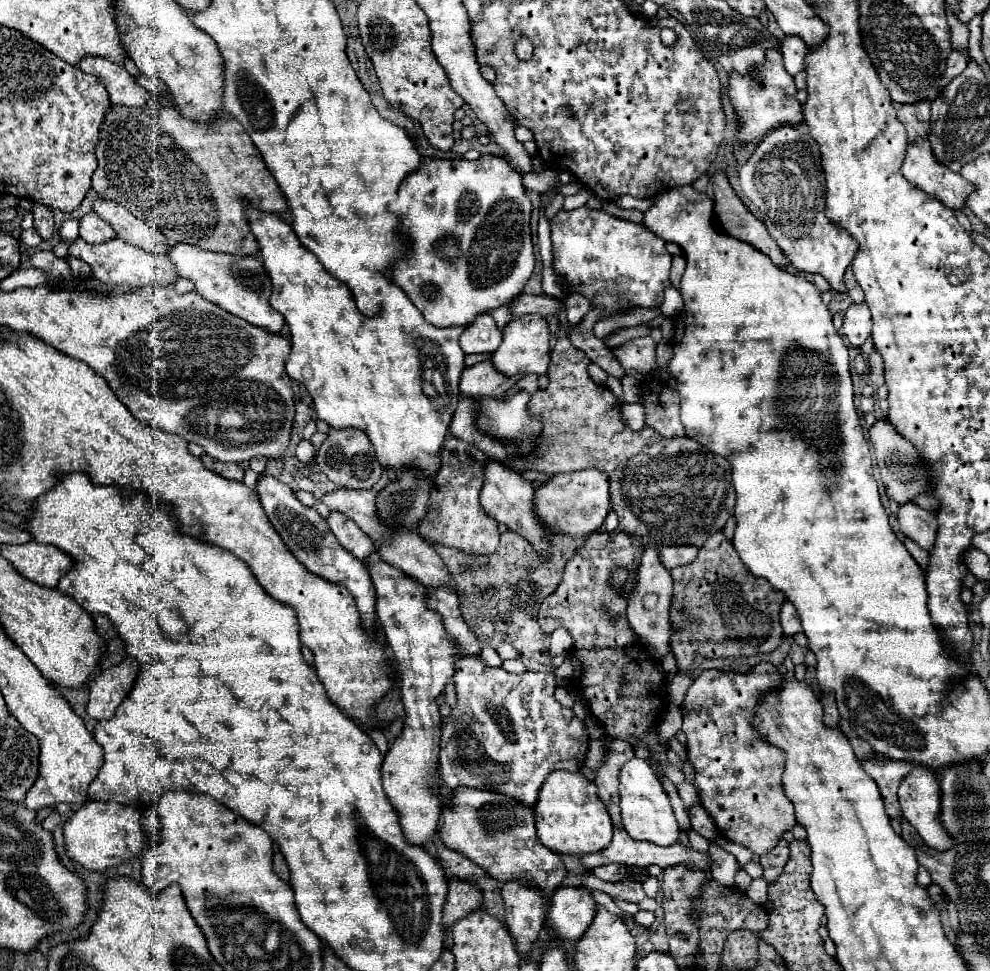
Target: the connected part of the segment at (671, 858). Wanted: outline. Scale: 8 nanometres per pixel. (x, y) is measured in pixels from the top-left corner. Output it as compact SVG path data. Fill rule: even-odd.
M614 828L614 840L610 842L608 848L596 852L596 854L584 854L582 856L582 862L586 864L588 870L594 870L596 866L602 866L602 864L610 864L610 862L618 862L618 864L626 864L626 866L640 866L640 868L646 868L646 866L660 866L660 868L666 868L666 866L672 866L672 864L684 864L688 868L694 868L694 870L708 870L712 866L712 856L710 852L698 852L694 848L688 848L684 844L674 844L674 846L668 846L668 848L660 848L660 846L654 846L650 842L636 842L632 840L624 828Z

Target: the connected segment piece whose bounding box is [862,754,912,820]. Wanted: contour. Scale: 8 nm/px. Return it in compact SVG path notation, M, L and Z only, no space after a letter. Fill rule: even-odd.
M878 754L870 758L862 758L862 768L878 784L886 804L886 814L894 820L902 820L902 810L898 802L898 784L910 774L912 764L890 760Z

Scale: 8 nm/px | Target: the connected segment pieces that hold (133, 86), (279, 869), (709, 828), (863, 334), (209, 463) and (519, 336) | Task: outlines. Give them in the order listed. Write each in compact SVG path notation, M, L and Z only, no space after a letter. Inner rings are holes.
M86 56L80 60L78 68L86 74L96 76L110 94L114 106L128 106L128 108L146 108L150 102L150 92L136 84L136 80L126 72L126 68L96 56Z
M280 852L274 854L274 872L276 872L284 882L288 882L288 864L286 864L286 860L284 860L284 856L282 856Z
M692 804L688 808L690 820L692 820L692 830L696 830L698 834L702 834L708 840L714 840L718 836L718 828L714 824L714 820L708 816L708 812L702 808L702 804Z
M852 304L844 314L844 326L842 326L842 332L848 338L848 342L856 348L862 346L864 340L870 338L870 328L872 328L872 320L868 306Z
M204 456L202 462L204 462L204 466L206 466L208 470L212 470L214 474L220 474L220 476L224 476L224 478L228 478L228 480L238 480L238 482L240 482L240 480L244 478L244 468L242 468L240 464L218 462L218 460L214 460L212 456Z
M526 314L526 316L516 316L508 322L504 328L504 340L498 346L498 350L492 354L494 368L506 376L514 376L518 372L528 372L528 374L546 374L548 362L550 362L550 330L548 322L544 316L538 314Z

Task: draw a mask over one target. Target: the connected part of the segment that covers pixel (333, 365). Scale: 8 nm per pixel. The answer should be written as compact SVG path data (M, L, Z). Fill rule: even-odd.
M252 208L252 210L250 210L250 228L252 228L252 232L254 232L254 236L256 236L258 244L260 244L260 258L262 258L262 262L264 262L266 272L270 274L270 280L272 280L270 304L272 304L274 310L278 310L278 312L284 316L284 320L286 320L286 324L288 324L288 328L290 328L292 352L290 352L290 356L288 356L288 360L286 360L286 372L288 372L288 376L290 376L292 380L298 380L298 382L302 382L302 384L306 386L308 394L310 394L312 400L314 400L316 416L318 416L320 420L328 422L332 428L356 428L356 430L362 430L362 432L370 438L370 442L372 442L372 446L374 446L374 454L376 454L378 462L382 464L382 468L394 470L396 478L402 478L404 470L410 468L410 470L418 470L418 472L420 472L420 476L416 476L416 478L432 480L432 478L436 476L438 468L442 466L440 452L442 452L442 448L444 448L444 438L448 436L448 426L450 426L450 422L452 422L454 410L456 410L458 400L460 400L458 384L460 384L460 374L462 374L462 370L464 370L464 352L462 352L462 348L460 348L460 344L458 344L458 338L460 338L460 334L464 332L464 328L468 328L470 324L454 326L454 328L438 328L438 326L432 326L430 322L424 320L422 312L418 312L418 308L410 302L410 298L402 292L402 288L398 288L398 286L392 284L392 282L382 286L382 312L380 312L380 316L378 316L378 318L366 318L364 314L358 312L350 288L346 288L346 284L342 284L340 280L336 280L334 276L330 276L330 272L324 270L324 266L318 262L318 258L316 258L310 250L306 250L306 248L300 244L300 240L298 240L298 236L296 236L296 232L292 230L292 226L286 224L280 216L268 214L268 212L260 212L260 210L256 212L256 210Z

